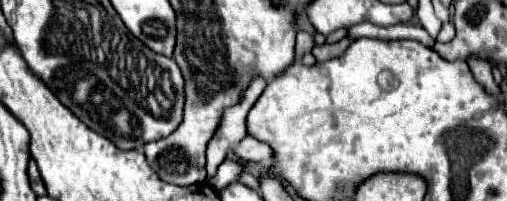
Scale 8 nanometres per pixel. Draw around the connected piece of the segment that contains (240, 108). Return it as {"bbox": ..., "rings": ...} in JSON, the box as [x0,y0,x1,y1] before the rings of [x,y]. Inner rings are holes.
{"bbox":[206,78,266,176],"rings":[[[254,78],[244,94],[244,100],[224,112],[224,118],[222,118],[214,138],[208,142],[208,150],[206,150],[208,176],[214,176],[214,170],[228,156],[230,148],[246,136],[246,114],[264,88],[266,88],[266,82],[262,78]]]}

